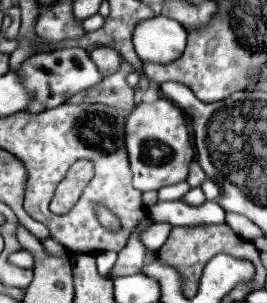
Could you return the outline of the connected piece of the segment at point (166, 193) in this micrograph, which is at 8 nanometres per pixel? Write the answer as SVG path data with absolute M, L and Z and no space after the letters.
M186 181L170 185L170 187L162 187L158 191L158 201L176 201L176 199L182 199L188 193L188 189L190 189L190 185Z

